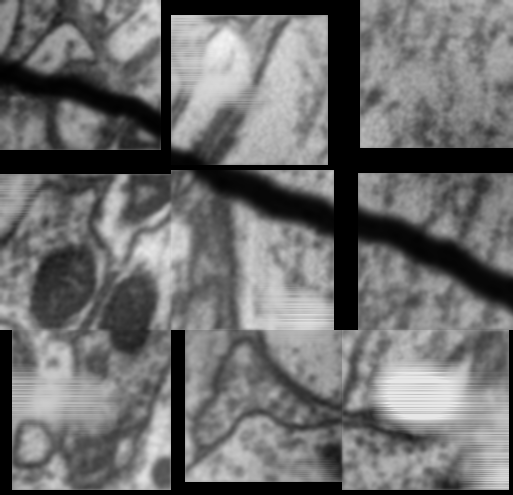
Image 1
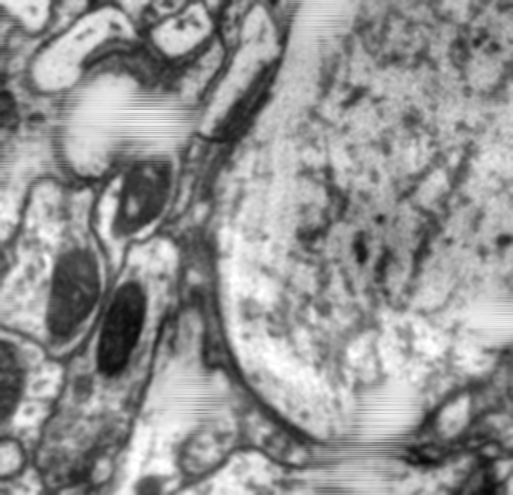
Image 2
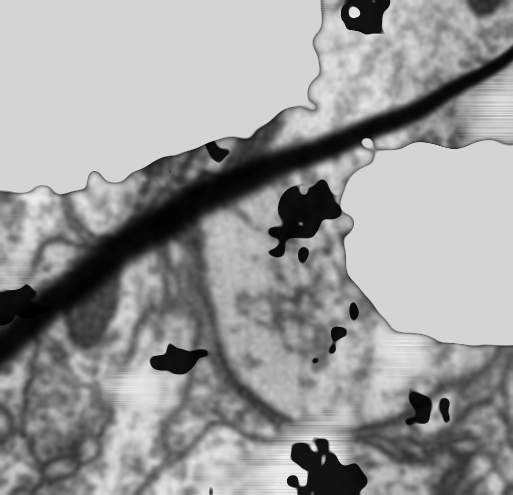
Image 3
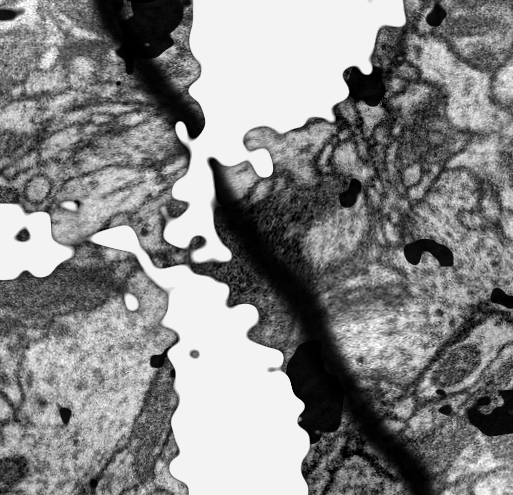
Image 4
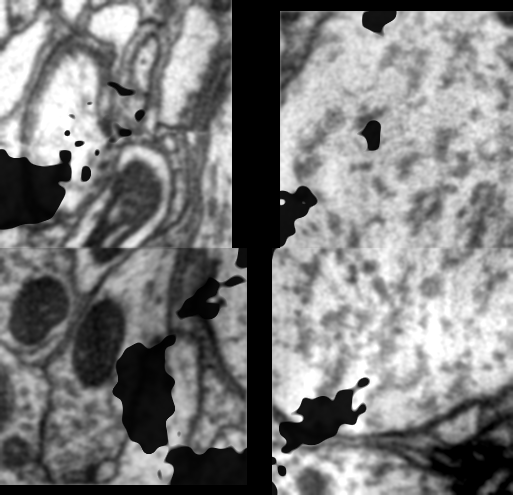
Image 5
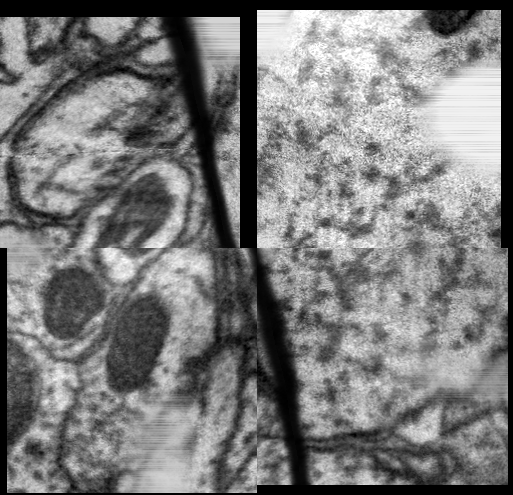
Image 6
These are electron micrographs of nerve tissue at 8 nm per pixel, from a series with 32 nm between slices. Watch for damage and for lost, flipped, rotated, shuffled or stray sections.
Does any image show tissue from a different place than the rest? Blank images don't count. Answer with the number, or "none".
4

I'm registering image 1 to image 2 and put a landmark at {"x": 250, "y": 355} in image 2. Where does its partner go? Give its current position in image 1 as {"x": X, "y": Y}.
{"x": 276, "y": 332}

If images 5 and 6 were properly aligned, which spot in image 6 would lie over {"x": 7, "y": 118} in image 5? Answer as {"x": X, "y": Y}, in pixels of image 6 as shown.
{"x": 5, "y": 133}

